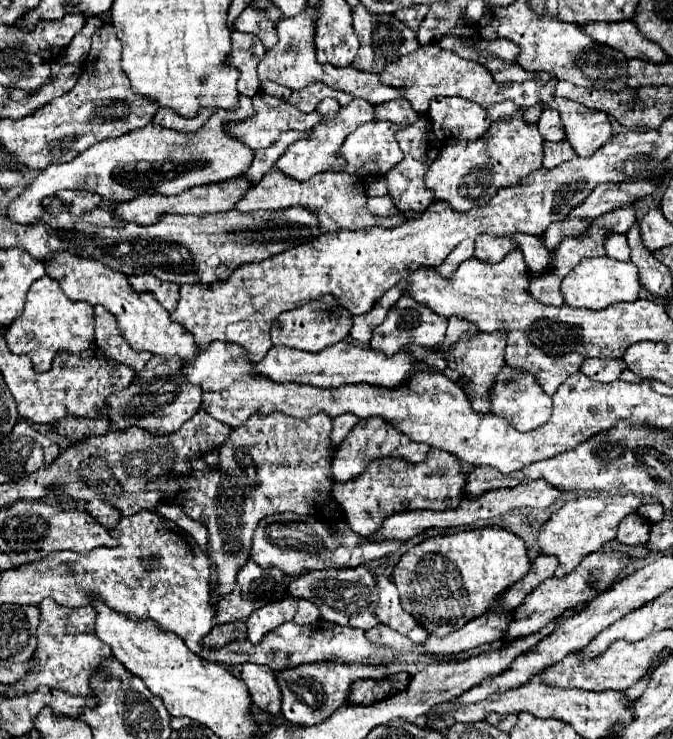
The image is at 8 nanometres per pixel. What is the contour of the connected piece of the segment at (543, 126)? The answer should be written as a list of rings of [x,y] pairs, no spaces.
[[[546,109],[542,113],[538,129],[545,141],[558,142],[566,137],[559,113],[555,109]]]

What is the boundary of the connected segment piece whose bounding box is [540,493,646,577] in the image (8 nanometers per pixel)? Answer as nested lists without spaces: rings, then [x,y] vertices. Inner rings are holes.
[[[598,495],[598,497],[578,497],[574,501],[566,501],[552,519],[544,525],[544,531],[540,531],[540,547],[546,555],[556,555],[560,559],[560,565],[556,569],[556,577],[564,577],[570,573],[588,553],[598,551],[608,541],[616,539],[616,531],[620,521],[638,511],[644,505],[642,495]]]

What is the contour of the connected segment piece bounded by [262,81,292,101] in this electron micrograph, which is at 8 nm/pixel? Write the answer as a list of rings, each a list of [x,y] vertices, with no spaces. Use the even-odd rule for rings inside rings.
[[[264,81],[262,83],[262,93],[266,93],[266,95],[276,95],[276,97],[282,97],[282,99],[290,99],[290,95],[292,95],[292,91],[288,89],[288,87],[282,87],[282,85],[276,85],[274,81]]]

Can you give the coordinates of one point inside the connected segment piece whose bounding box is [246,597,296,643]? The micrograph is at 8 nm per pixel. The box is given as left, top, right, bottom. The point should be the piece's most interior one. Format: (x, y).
(270, 616)

